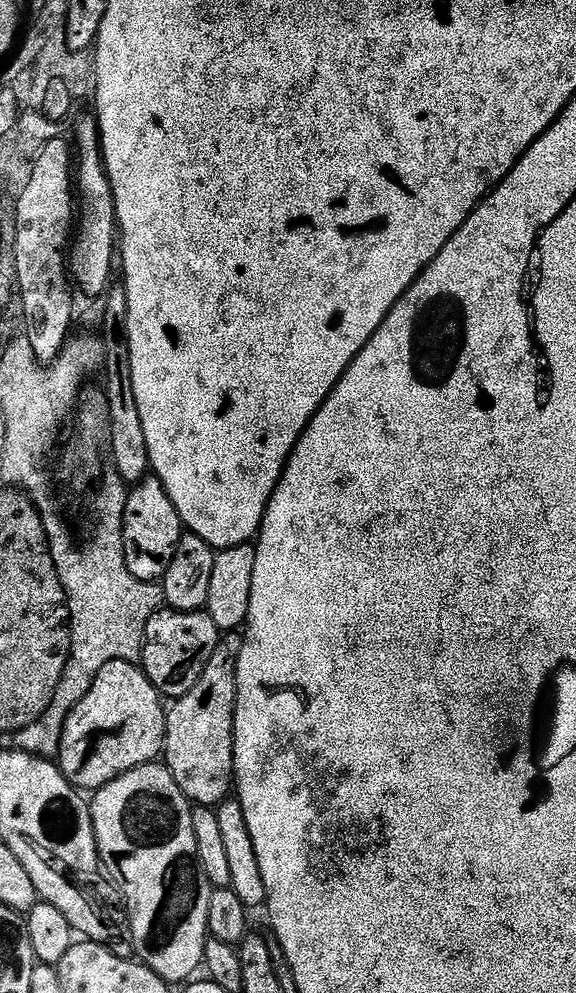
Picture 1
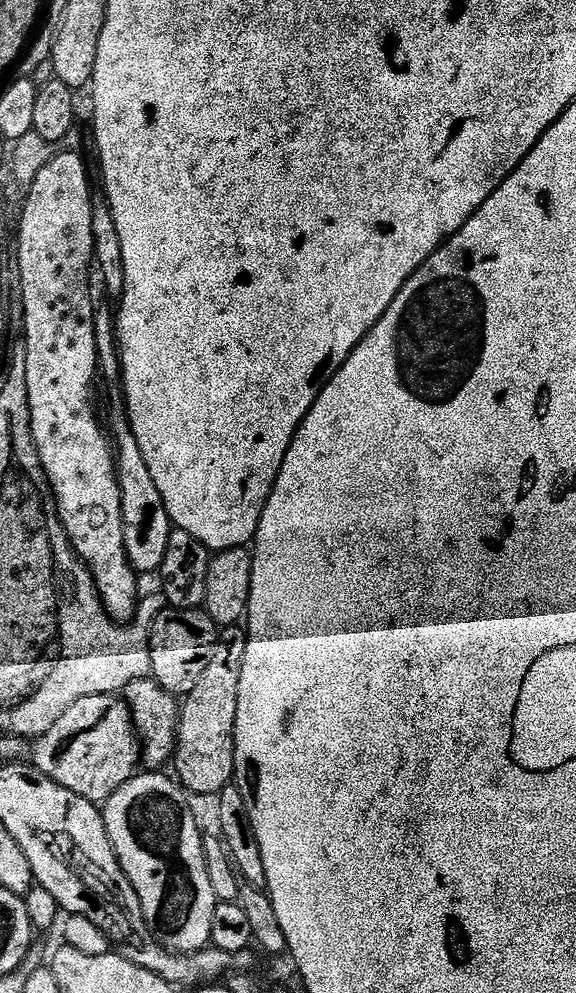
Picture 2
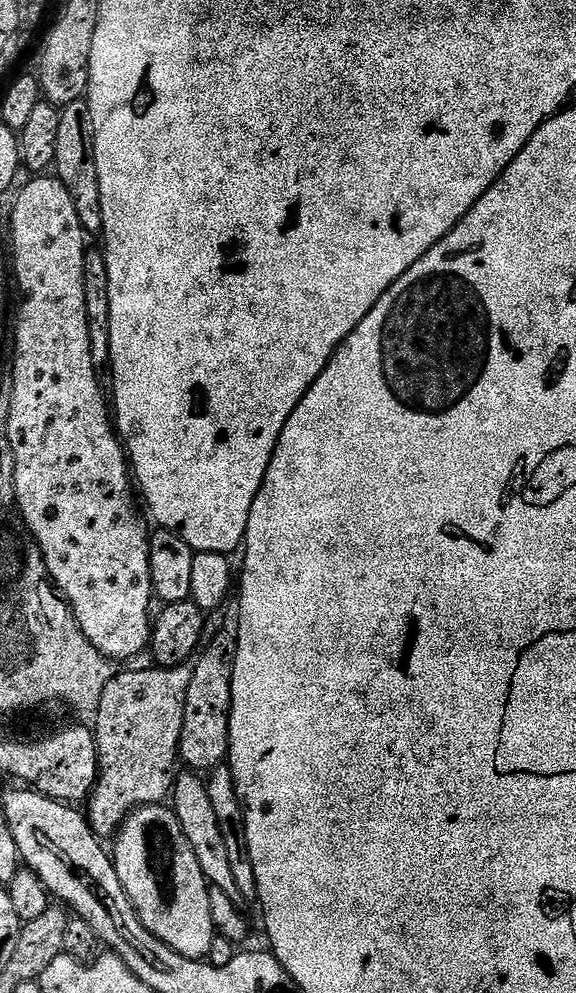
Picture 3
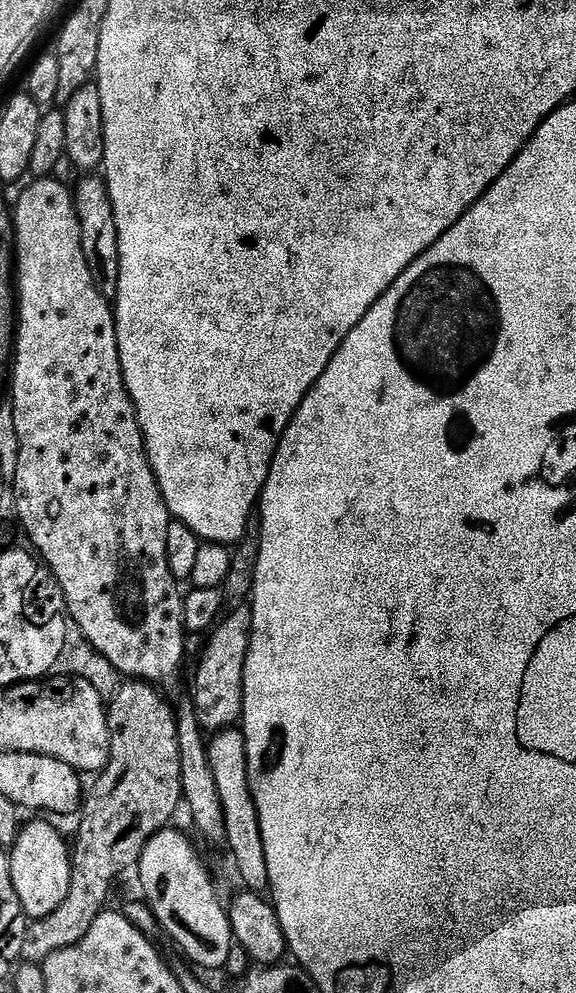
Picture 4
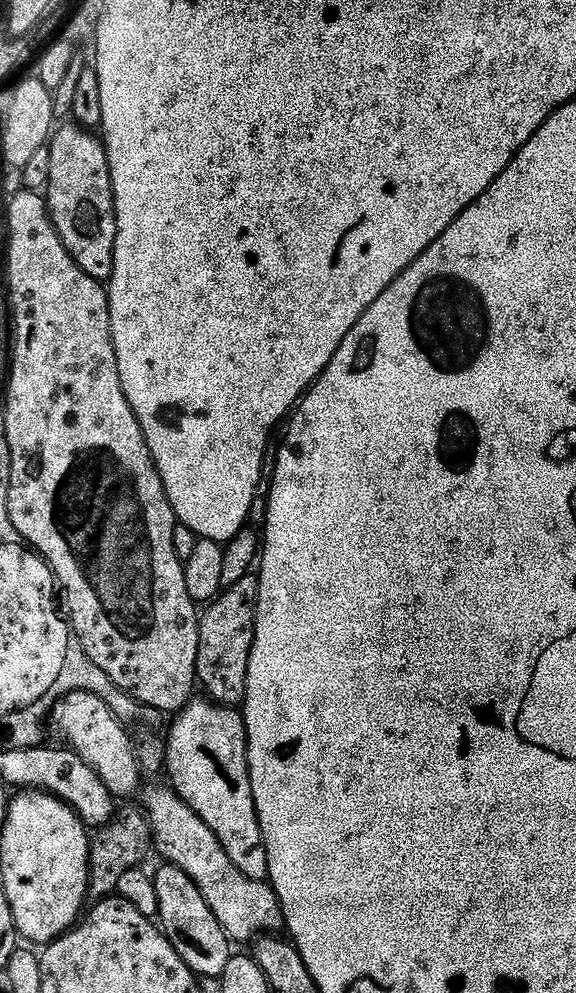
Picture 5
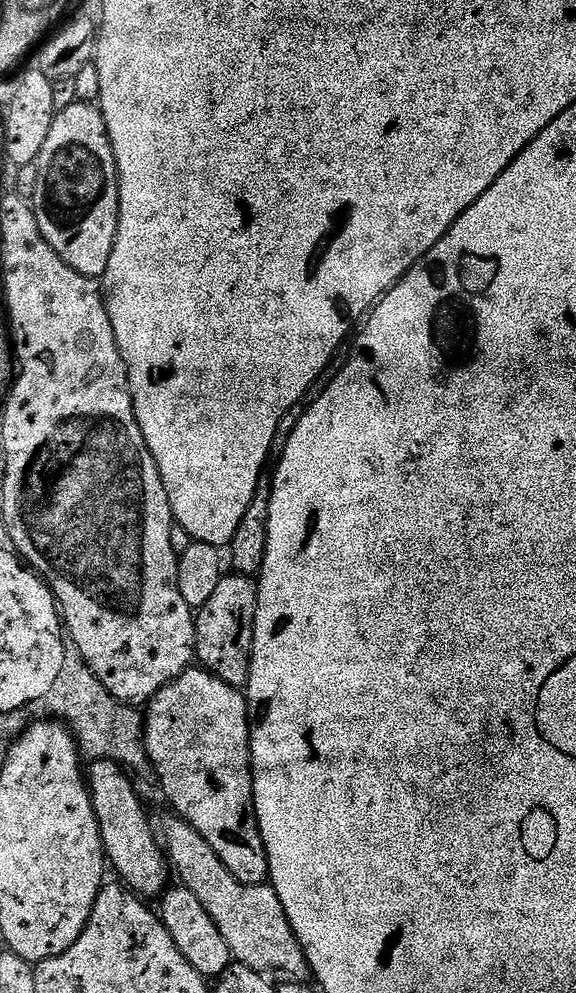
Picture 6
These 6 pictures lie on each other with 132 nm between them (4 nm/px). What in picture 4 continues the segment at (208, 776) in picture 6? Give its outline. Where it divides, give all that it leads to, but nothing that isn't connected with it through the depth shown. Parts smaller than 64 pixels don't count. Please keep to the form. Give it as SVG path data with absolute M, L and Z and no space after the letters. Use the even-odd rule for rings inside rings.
M235 727L225 728L208 740L208 757L210 770L214 770L214 782L218 782L218 794L222 798L222 806L226 814L226 848L232 851L236 859L236 868L244 872L253 868L260 878L267 877L266 846L262 846L262 830L256 803L248 785L248 755L243 731Z

